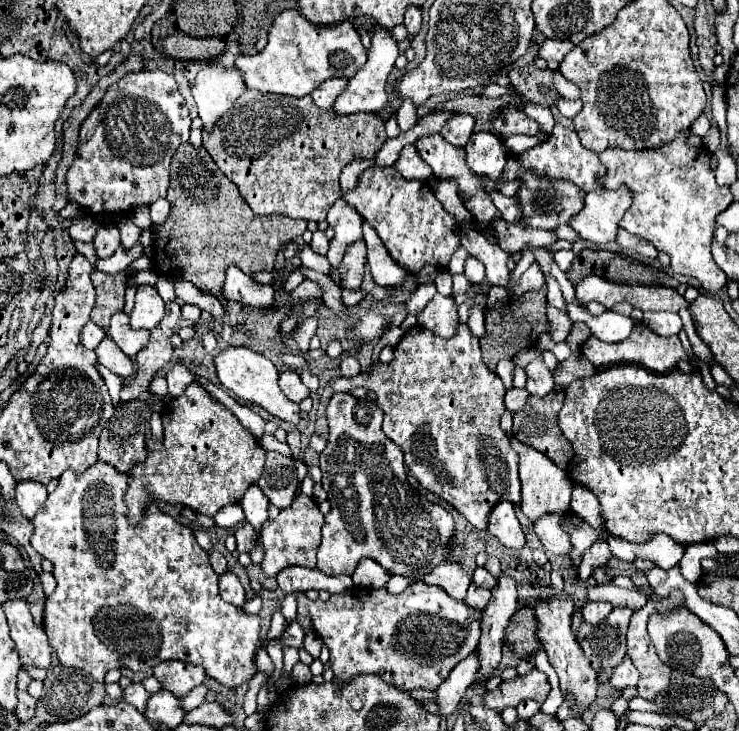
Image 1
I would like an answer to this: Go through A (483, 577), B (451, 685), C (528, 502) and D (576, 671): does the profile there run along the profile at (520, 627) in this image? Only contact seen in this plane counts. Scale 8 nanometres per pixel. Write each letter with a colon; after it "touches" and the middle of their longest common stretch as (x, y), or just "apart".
A: apart
B: apart
C: apart
D: touches (537, 624)

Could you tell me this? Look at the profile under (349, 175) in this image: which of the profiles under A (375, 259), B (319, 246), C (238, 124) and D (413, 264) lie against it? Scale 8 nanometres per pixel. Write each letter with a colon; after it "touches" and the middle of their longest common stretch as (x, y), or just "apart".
A: apart
B: apart
C: touches (345, 165)
D: touches (359, 178)

